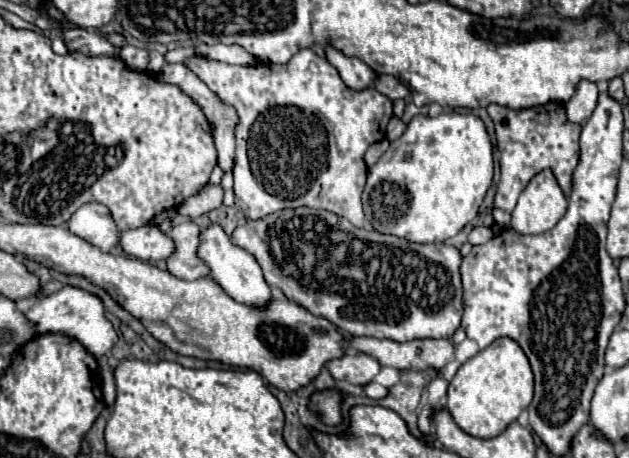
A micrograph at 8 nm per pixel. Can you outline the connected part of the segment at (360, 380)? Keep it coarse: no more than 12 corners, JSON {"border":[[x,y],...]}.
{"border":[[344,354],[326,366],[336,382],[368,384],[380,364],[368,354]]}

